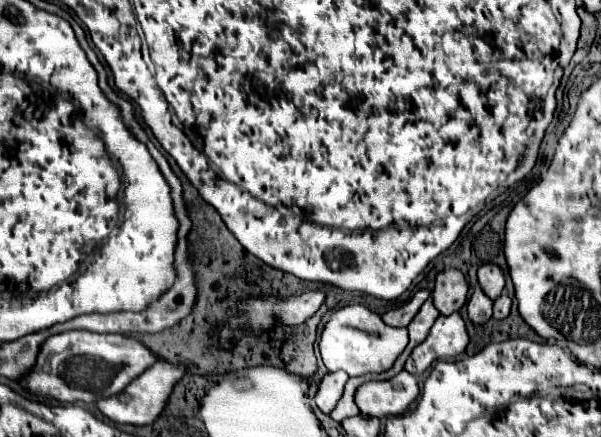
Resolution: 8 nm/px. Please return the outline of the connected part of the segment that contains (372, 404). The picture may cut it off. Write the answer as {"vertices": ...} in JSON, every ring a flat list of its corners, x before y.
{"vertices":[[399,372,397,376,383,382,367,382,355,392,355,404,365,416,399,416,409,404,419,396,419,386,415,376,409,372]]}

